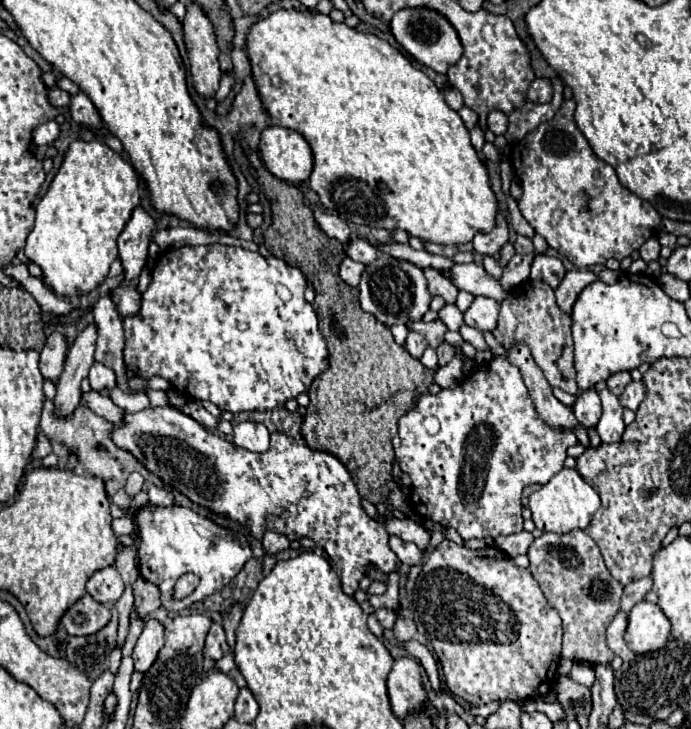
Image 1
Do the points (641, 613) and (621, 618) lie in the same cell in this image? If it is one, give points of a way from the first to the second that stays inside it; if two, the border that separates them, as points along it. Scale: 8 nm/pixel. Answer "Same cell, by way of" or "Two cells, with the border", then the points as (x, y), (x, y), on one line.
Two cells, with the border (628, 615), (628, 627), (624, 638), (628, 648), (637, 655)

